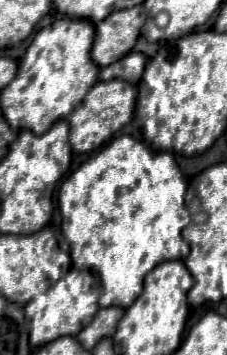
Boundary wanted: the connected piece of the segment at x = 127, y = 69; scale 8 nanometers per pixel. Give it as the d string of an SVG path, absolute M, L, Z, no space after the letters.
M131 51L129 55L125 55L123 59L119 59L117 63L111 63L109 67L101 67L99 79L101 79L101 81L125 79L127 83L137 85L137 83L141 81L141 77L143 77L145 63L147 63L147 57L145 57L143 53Z

